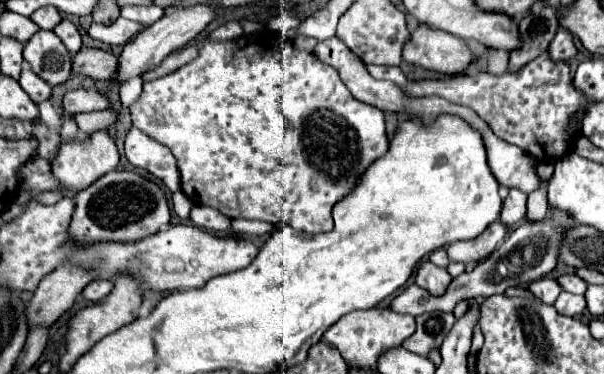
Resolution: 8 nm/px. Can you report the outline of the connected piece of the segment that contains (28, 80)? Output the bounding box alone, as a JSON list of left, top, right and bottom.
[19,66,51,104]

